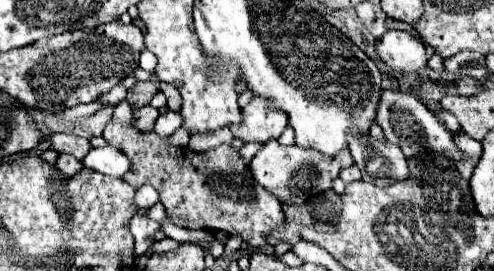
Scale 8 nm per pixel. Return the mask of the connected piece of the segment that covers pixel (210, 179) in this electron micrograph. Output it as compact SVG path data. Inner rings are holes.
M116 121L108 123L104 129L104 139L108 145L124 151L128 155L132 167L130 171L122 177L126 183L132 187L142 187L142 185L152 185L158 191L160 203L164 205L166 213L170 217L182 217L188 221L190 229L206 229L206 231L226 231L230 235L242 237L252 249L260 249L266 245L266 237L278 229L284 223L284 213L280 201L276 201L274 195L270 195L264 187L260 187L254 179L252 173L248 171L248 165L242 161L238 155L238 149L232 145L220 145L214 147L206 153L194 153L190 149L184 149L184 155L170 155L172 147L168 147L164 137L158 137L154 131L152 133L140 133L132 125L120 125Z

